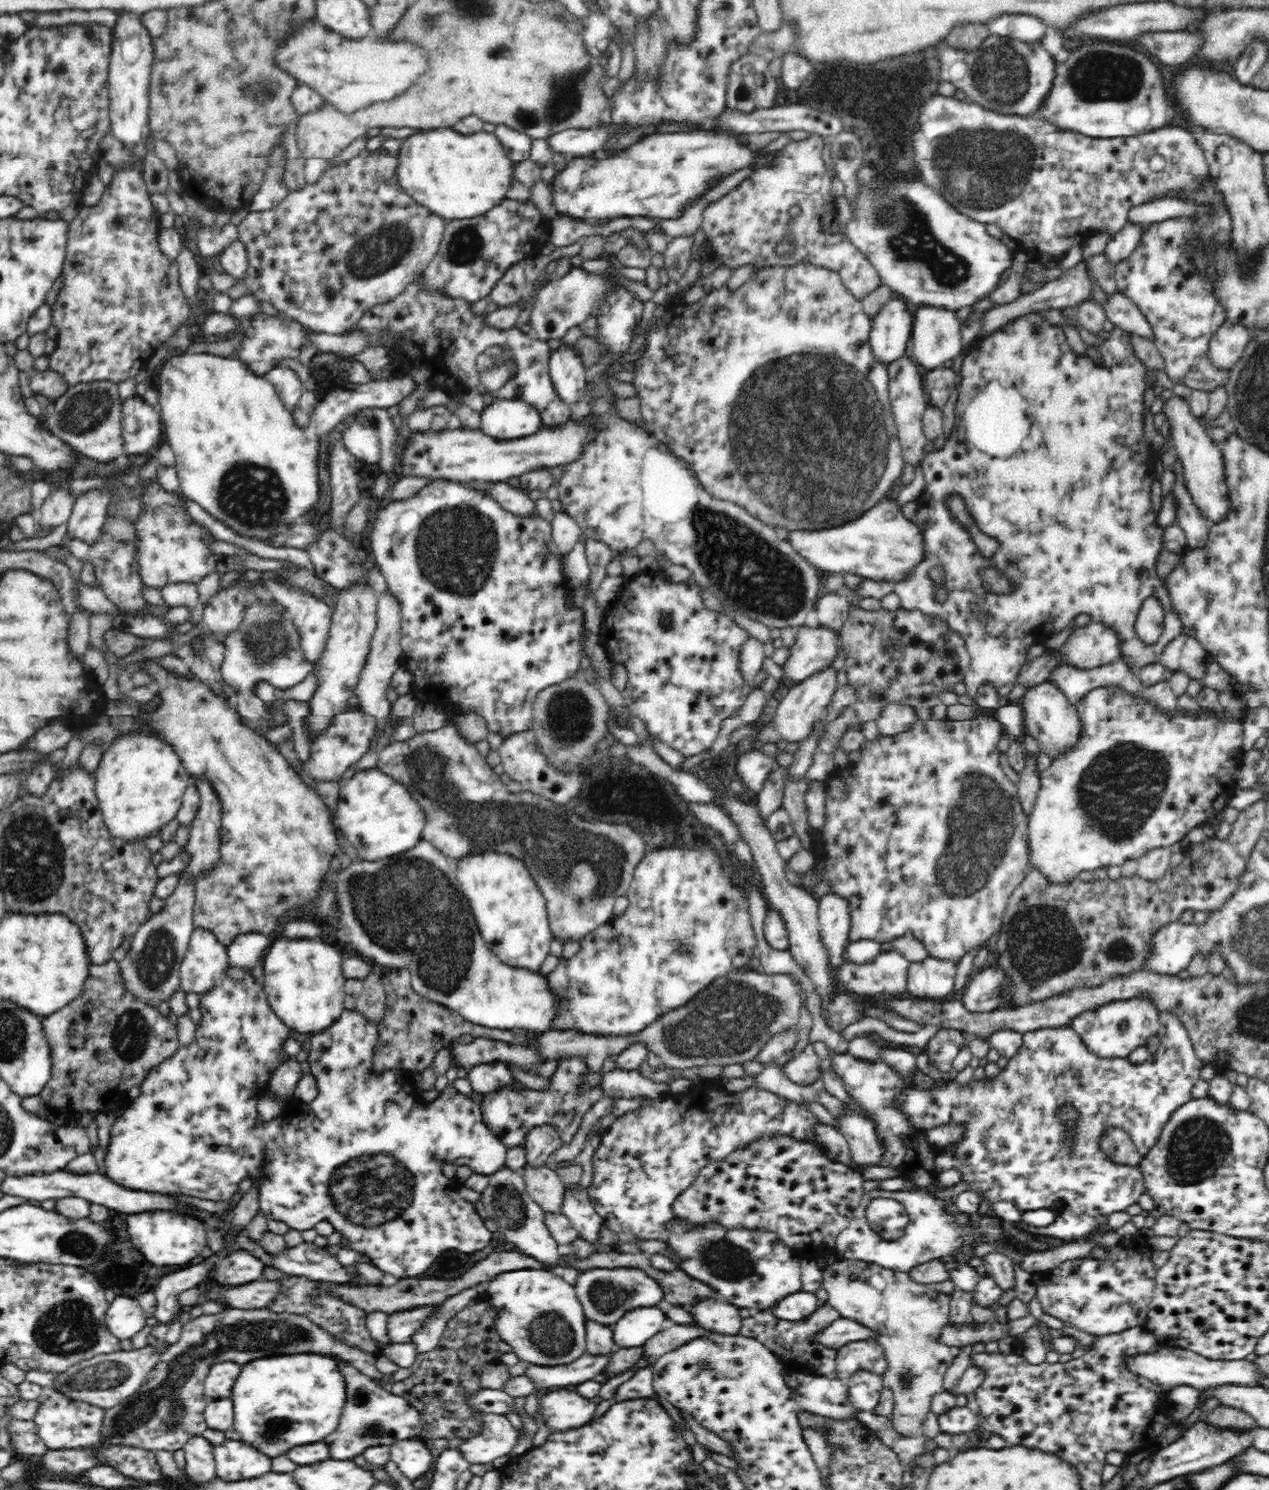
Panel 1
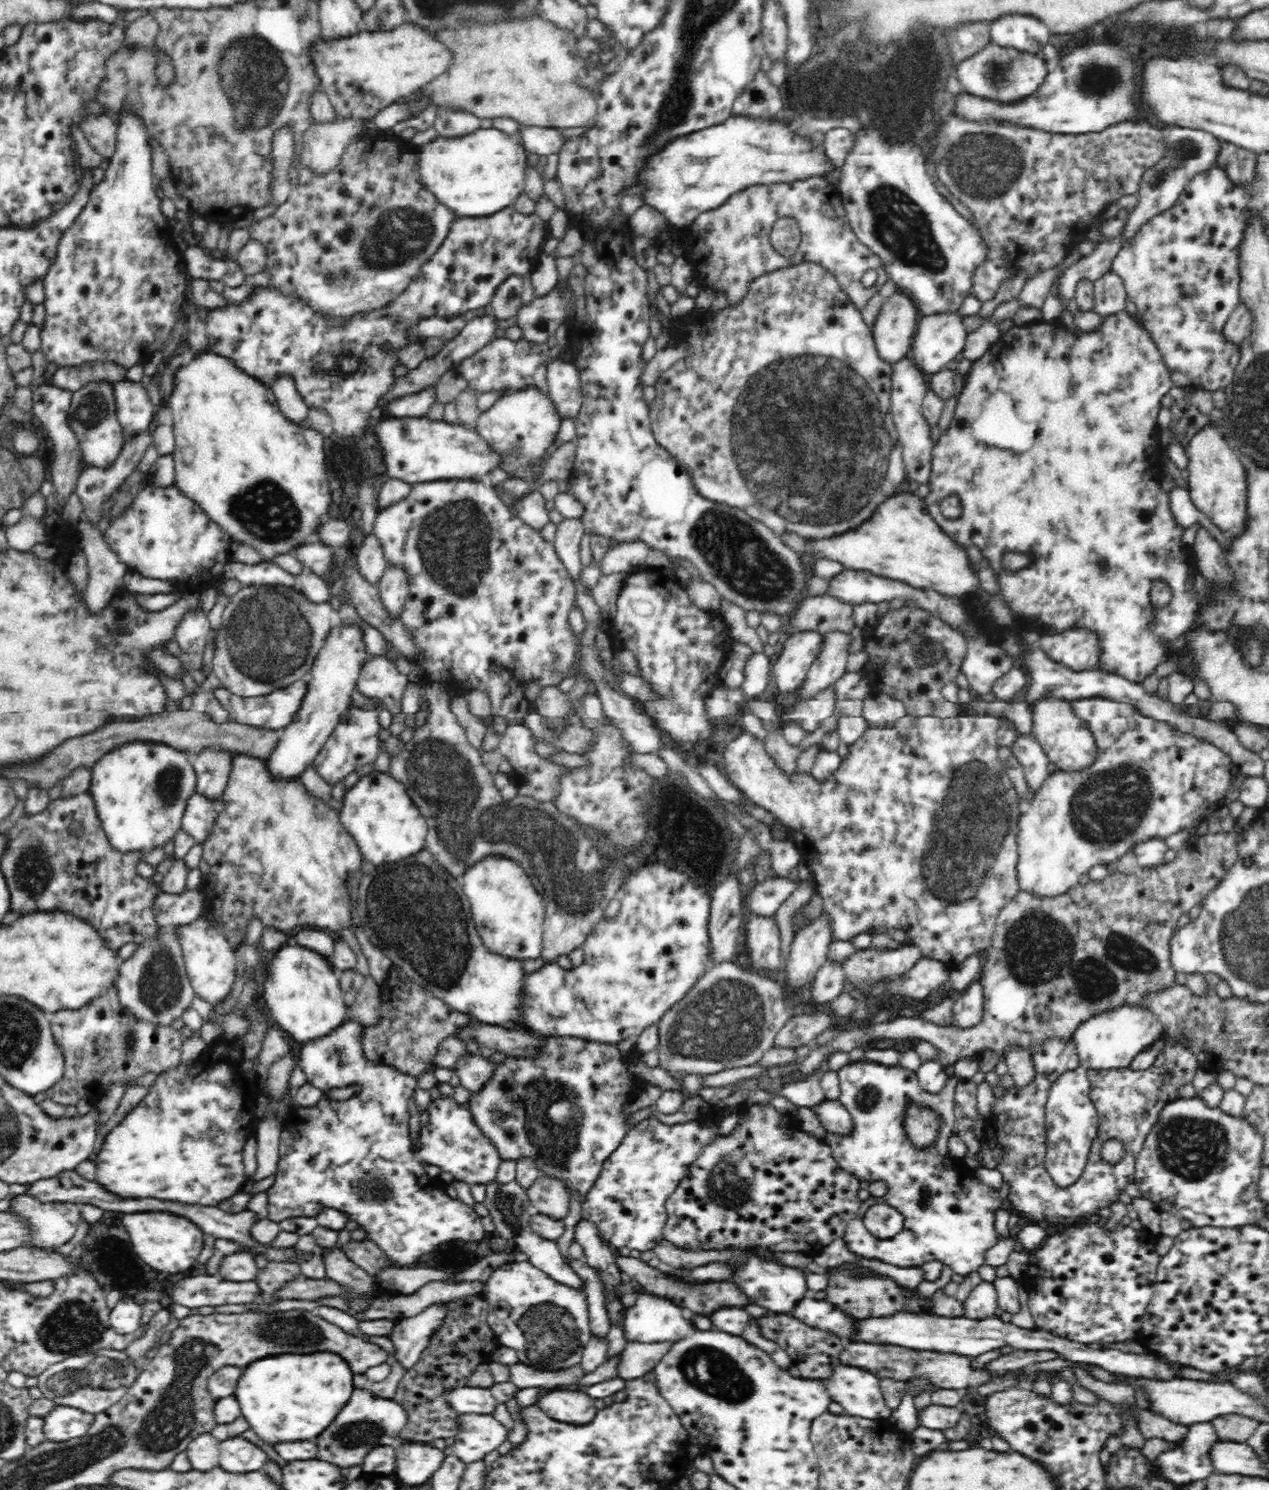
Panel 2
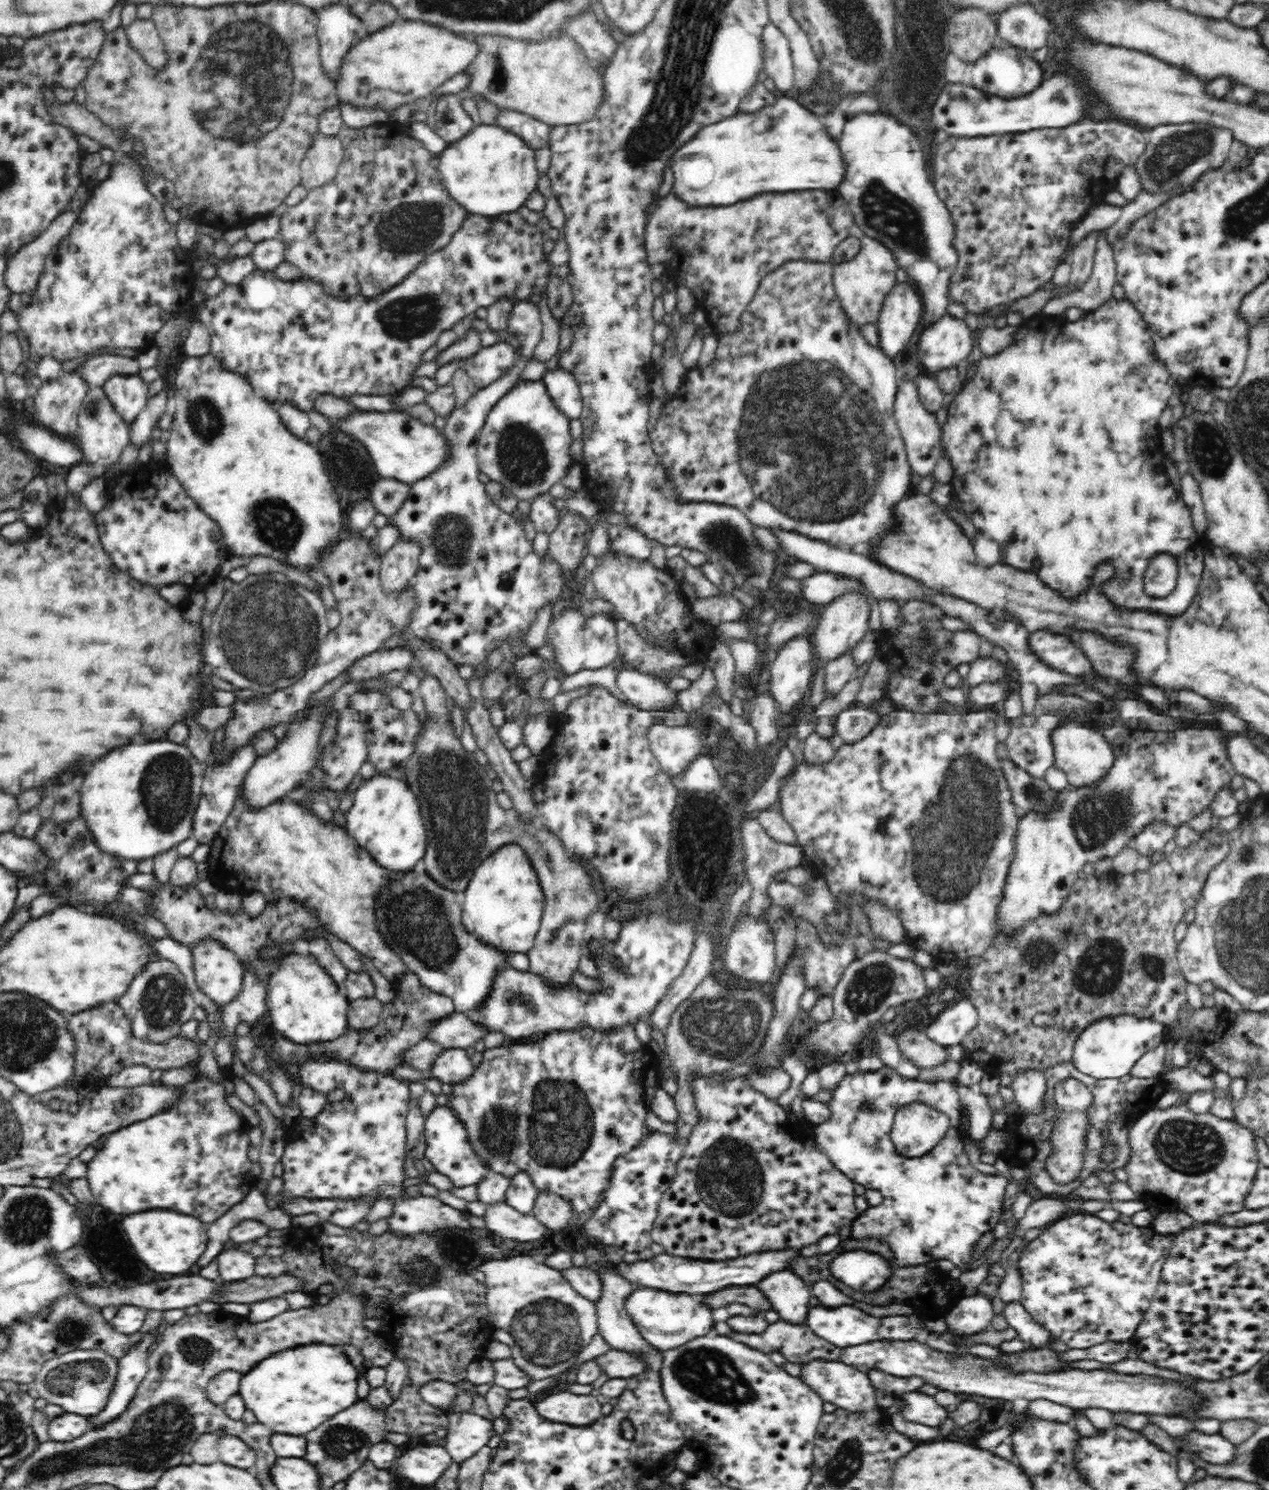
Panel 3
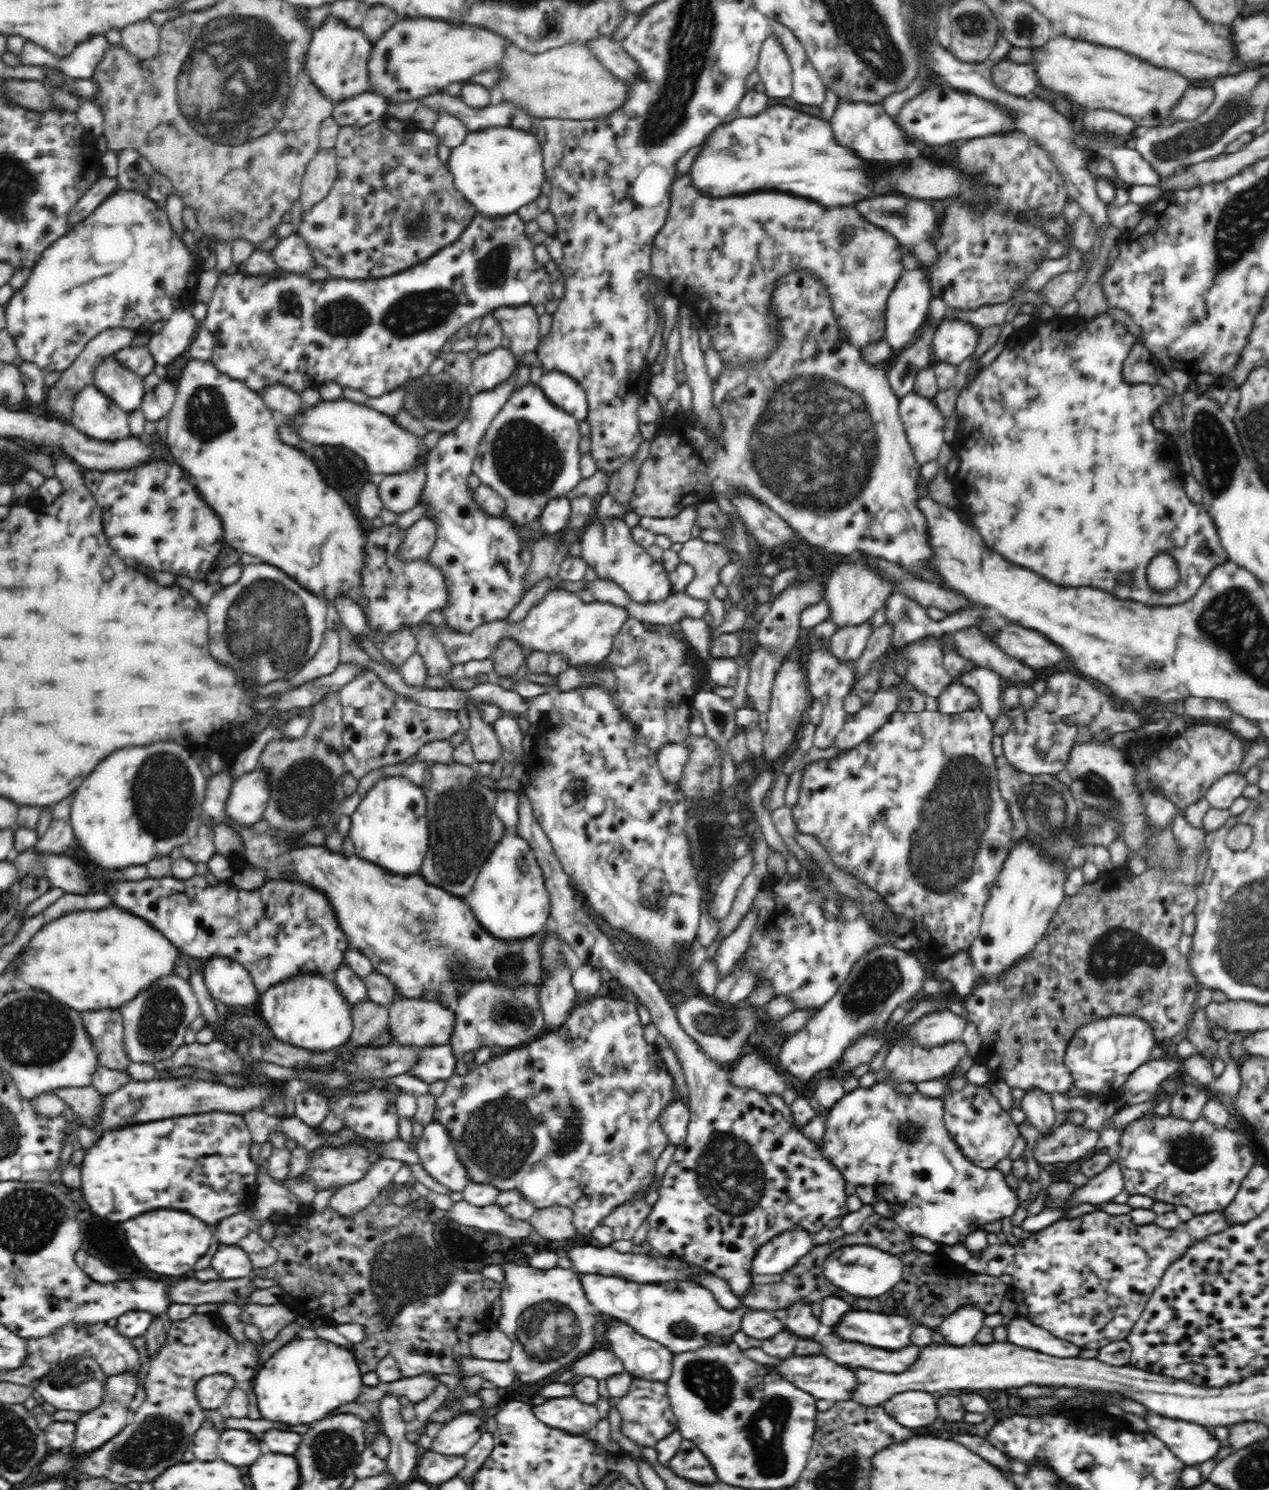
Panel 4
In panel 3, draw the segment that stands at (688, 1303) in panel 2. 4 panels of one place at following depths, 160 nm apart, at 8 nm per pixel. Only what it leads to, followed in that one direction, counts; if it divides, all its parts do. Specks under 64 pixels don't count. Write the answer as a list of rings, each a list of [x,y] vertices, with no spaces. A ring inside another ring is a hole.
[[[730,1285],[718,1290],[718,1292],[711,1292],[702,1298],[702,1304],[708,1306],[710,1310],[718,1310],[730,1304],[746,1304],[754,1310],[770,1309],[770,1303],[764,1298],[761,1292],[754,1290],[754,1285],[734,1286]]]

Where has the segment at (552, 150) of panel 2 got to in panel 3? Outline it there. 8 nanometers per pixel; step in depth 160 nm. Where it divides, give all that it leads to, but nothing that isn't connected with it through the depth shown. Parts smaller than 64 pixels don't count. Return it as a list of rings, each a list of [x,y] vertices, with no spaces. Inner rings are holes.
[[[500,109],[496,125],[518,135],[533,151],[549,148],[552,127],[537,118]]]

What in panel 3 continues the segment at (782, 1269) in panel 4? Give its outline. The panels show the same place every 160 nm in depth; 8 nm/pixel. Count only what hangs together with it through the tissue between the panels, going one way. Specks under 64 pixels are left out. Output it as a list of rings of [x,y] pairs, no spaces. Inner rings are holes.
[[[768,1250],[768,1252],[752,1253],[745,1257],[721,1261],[703,1261],[660,1254],[660,1256],[654,1255],[649,1260],[639,1259],[632,1264],[627,1264],[625,1261],[618,1262],[618,1269],[635,1286],[676,1294],[708,1294],[730,1285],[754,1285],[770,1271],[788,1268],[789,1260],[799,1253],[798,1250]]]

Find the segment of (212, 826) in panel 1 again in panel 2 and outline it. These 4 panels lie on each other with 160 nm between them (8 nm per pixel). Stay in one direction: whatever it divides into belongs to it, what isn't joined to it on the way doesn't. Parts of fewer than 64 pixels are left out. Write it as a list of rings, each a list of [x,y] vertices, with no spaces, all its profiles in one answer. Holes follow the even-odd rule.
[[[205,747],[198,752],[193,769],[196,773],[195,792],[216,806],[223,803],[232,752]]]

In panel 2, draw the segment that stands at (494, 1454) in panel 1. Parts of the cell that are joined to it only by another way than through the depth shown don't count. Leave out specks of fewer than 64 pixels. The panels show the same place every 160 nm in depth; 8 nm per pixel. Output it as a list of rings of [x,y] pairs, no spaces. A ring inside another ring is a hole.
[[[462,1414],[459,1421],[462,1426],[454,1437],[452,1452],[467,1465],[483,1460],[504,1444],[510,1431],[492,1414]]]

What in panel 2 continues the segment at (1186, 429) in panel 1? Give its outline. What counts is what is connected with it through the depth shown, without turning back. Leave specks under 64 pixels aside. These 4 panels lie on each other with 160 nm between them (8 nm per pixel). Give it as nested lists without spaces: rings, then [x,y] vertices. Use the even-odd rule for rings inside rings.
[[[1203,429],[1184,448],[1188,458],[1188,481],[1183,485],[1196,505],[1221,531],[1240,532],[1246,522],[1246,477],[1242,463],[1228,446],[1221,430]]]

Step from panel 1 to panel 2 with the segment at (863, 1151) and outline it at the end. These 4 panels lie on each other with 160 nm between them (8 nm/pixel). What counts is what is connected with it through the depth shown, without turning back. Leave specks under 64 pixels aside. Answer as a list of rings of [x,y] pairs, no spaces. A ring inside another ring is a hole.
[[[827,1100],[814,1106],[813,1110],[828,1134],[850,1136],[854,1132],[854,1119],[839,1100]]]

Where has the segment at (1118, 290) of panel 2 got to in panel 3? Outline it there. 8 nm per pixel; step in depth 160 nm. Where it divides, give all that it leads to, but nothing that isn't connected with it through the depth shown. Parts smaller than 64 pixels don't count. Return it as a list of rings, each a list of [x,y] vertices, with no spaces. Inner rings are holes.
[[[1098,231],[1098,244],[1093,264],[1092,276],[1077,292],[1064,293],[1061,297],[1051,298],[1041,313],[1056,316],[1063,314],[1066,308],[1080,308],[1086,312],[1096,311],[1100,306],[1112,300],[1116,279],[1116,263],[1113,249],[1103,239],[1103,231]]]

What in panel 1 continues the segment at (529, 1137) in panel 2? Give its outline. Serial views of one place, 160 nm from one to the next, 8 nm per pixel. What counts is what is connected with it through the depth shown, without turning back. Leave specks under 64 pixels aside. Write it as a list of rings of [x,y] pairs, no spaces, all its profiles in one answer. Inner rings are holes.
[[[578,1057],[566,1058],[558,1060],[558,1065],[554,1074],[552,1074],[552,1088],[546,1092],[545,1090],[512,1090],[511,1088],[502,1088],[488,1095],[483,1095],[480,1102],[482,1109],[482,1118],[485,1119],[486,1125],[490,1130],[494,1131],[495,1136],[500,1138],[500,1141],[508,1148],[516,1146],[525,1146],[526,1133],[528,1129],[538,1126],[542,1123],[550,1123],[556,1127],[556,1131],[560,1133],[560,1137],[565,1144],[570,1144],[573,1140],[584,1114],[603,1097],[599,1085],[588,1087],[584,1083],[584,1074],[588,1073],[585,1062]]]

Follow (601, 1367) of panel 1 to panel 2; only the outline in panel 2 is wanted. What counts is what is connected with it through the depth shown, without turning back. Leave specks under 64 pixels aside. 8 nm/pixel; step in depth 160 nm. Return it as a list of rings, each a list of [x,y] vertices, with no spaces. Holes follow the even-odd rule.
[[[580,1363],[556,1371],[542,1371],[526,1364],[510,1366],[511,1380],[519,1389],[539,1388],[539,1390],[556,1389],[556,1386],[568,1386],[574,1382],[580,1382],[587,1374],[582,1370]]]

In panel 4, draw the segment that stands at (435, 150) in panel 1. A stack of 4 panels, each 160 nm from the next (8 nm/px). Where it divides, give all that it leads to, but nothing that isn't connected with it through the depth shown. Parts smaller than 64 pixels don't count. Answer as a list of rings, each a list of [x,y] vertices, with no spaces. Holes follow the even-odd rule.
[[[506,126],[470,131],[460,146],[451,149],[447,169],[454,188],[474,205],[476,214],[486,217],[516,213],[522,205],[538,198],[546,180],[543,152],[535,135]]]

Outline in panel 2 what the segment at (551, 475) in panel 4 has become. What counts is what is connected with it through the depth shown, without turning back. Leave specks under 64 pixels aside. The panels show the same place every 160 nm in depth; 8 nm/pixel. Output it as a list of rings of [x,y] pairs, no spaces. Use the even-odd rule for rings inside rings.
[[[530,388],[515,394],[502,395],[494,405],[481,412],[475,430],[497,452],[505,456],[502,470],[511,477],[532,477],[538,480],[546,449],[555,442],[563,418],[560,418],[548,395]]]

